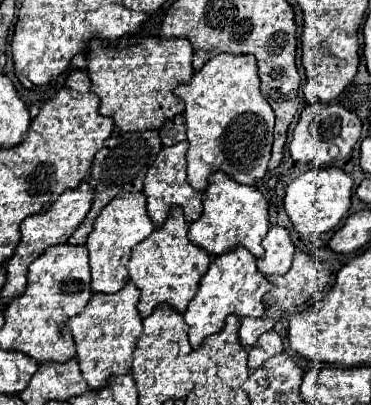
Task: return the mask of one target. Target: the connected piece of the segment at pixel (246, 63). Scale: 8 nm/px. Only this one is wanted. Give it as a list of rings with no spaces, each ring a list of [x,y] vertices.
[[[221,53],[209,59],[203,69],[195,71],[189,83],[179,83],[175,95],[185,101],[187,125],[187,181],[193,189],[203,191],[207,177],[215,171],[233,175],[235,181],[255,185],[265,171],[273,145],[275,115],[259,91],[261,79],[257,59],[251,55]]]

